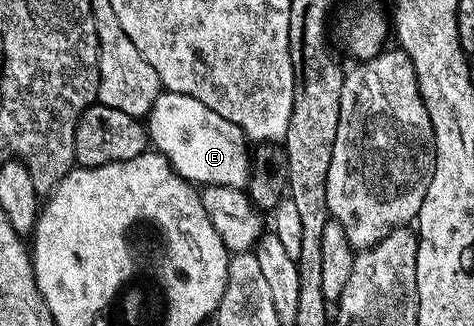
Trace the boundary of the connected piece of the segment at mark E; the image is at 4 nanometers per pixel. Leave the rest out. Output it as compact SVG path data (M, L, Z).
M162 91L147 117L152 147L169 159L169 164L185 180L197 186L231 186L244 189L250 178L251 148L235 122L227 122L215 110L195 98Z

